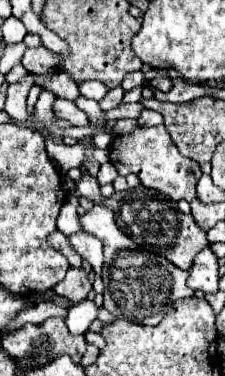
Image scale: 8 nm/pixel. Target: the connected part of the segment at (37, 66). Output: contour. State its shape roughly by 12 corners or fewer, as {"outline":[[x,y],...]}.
{"outline":[[39,45],[27,49],[23,67],[29,73],[53,75],[55,53]]}

